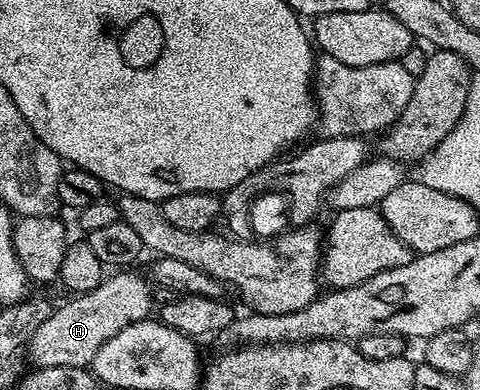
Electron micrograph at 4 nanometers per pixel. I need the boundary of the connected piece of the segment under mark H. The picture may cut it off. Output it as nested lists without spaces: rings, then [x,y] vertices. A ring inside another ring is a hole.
[[[128,268],[119,272],[109,273],[94,288],[85,294],[77,294],[69,297],[69,302],[59,303],[55,307],[53,315],[42,324],[38,324],[38,332],[26,343],[26,351],[40,366],[84,366],[91,367],[94,356],[110,336],[118,336],[122,328],[126,328],[135,322],[143,322],[149,317],[152,310],[152,291],[149,279],[143,273],[131,274],[133,271]]]

